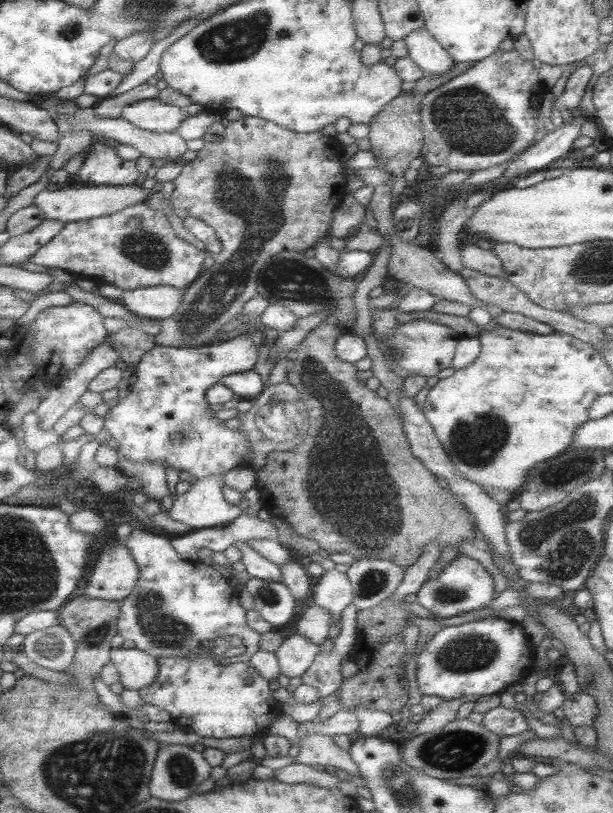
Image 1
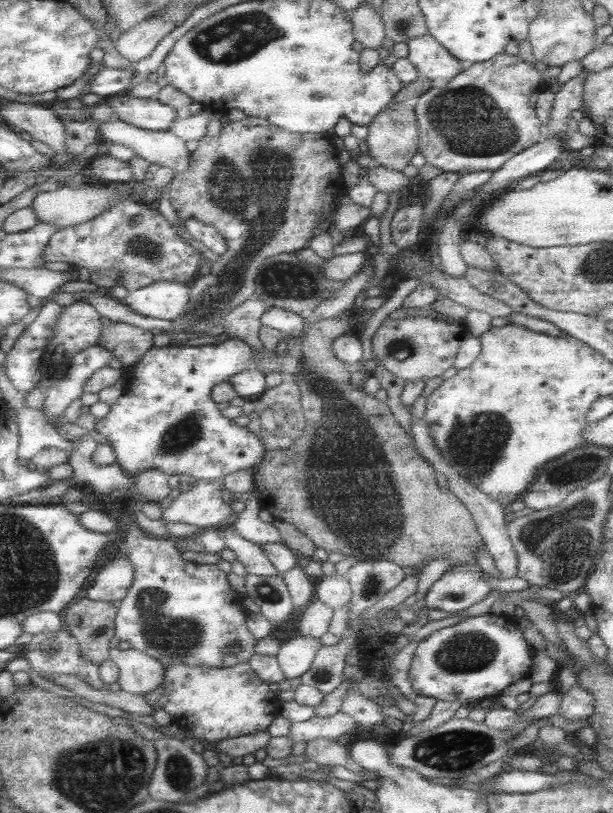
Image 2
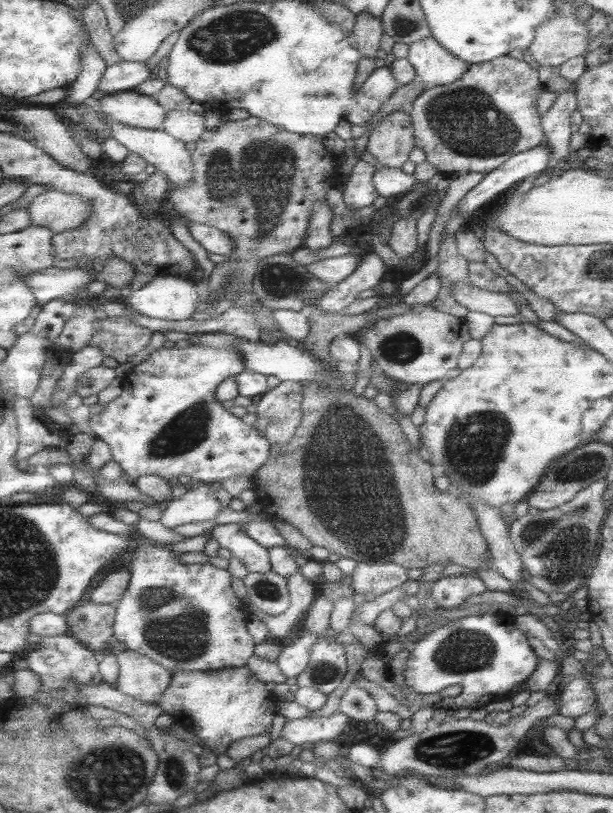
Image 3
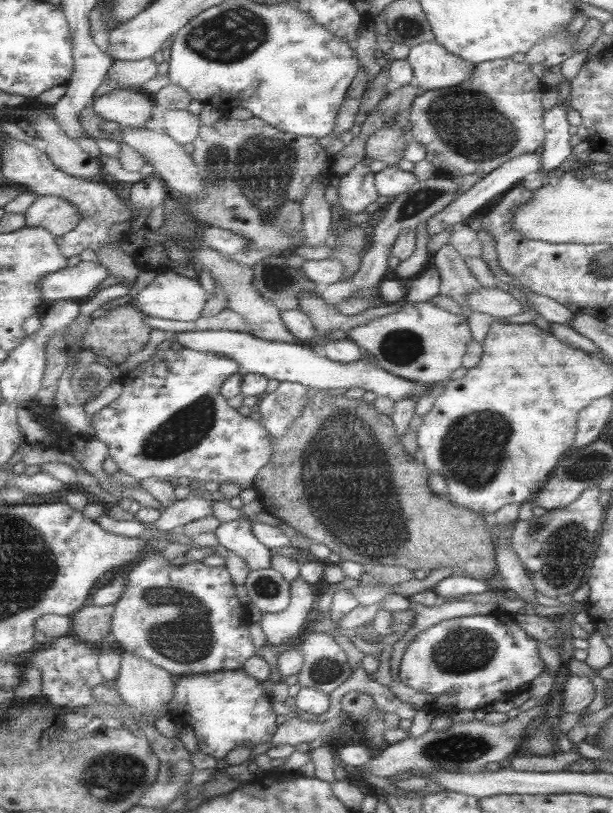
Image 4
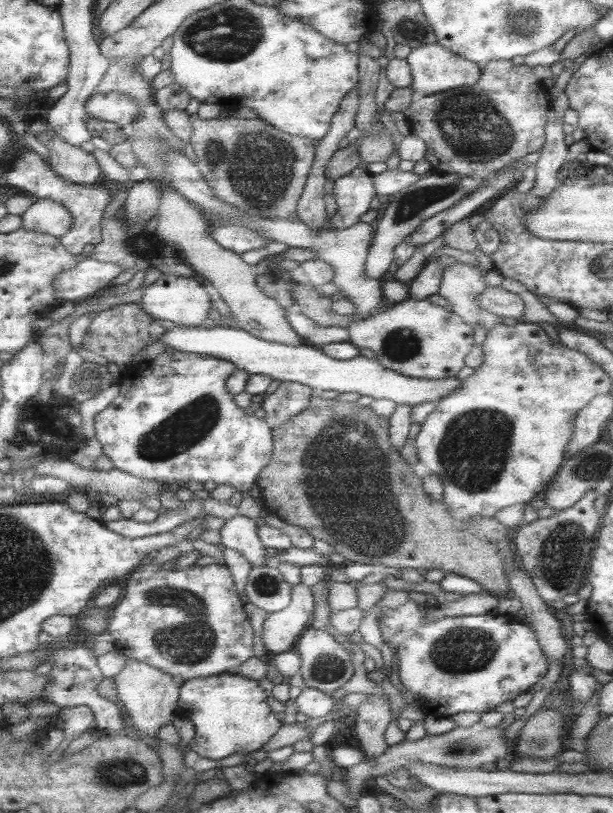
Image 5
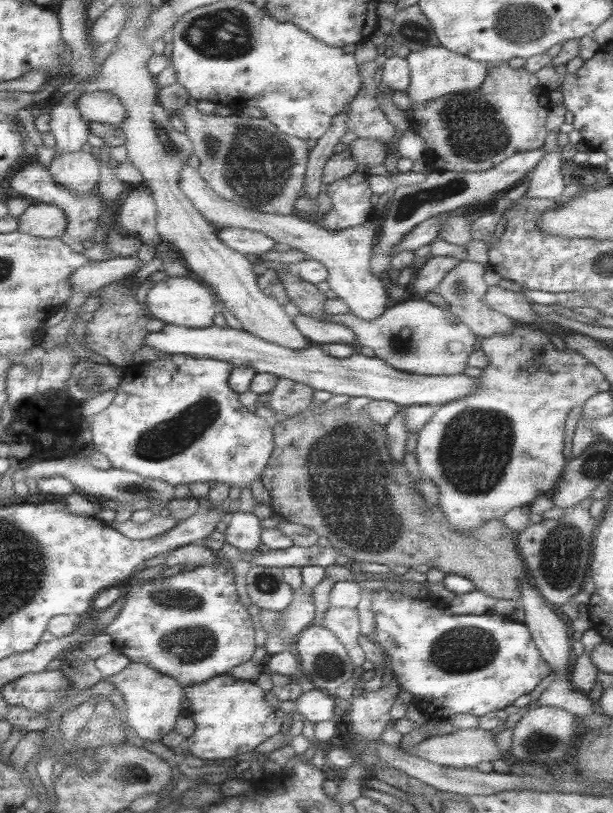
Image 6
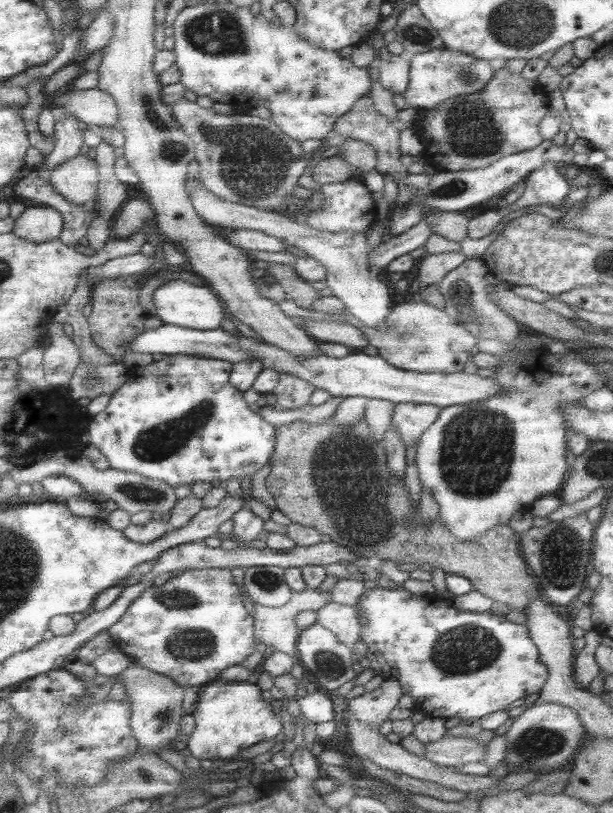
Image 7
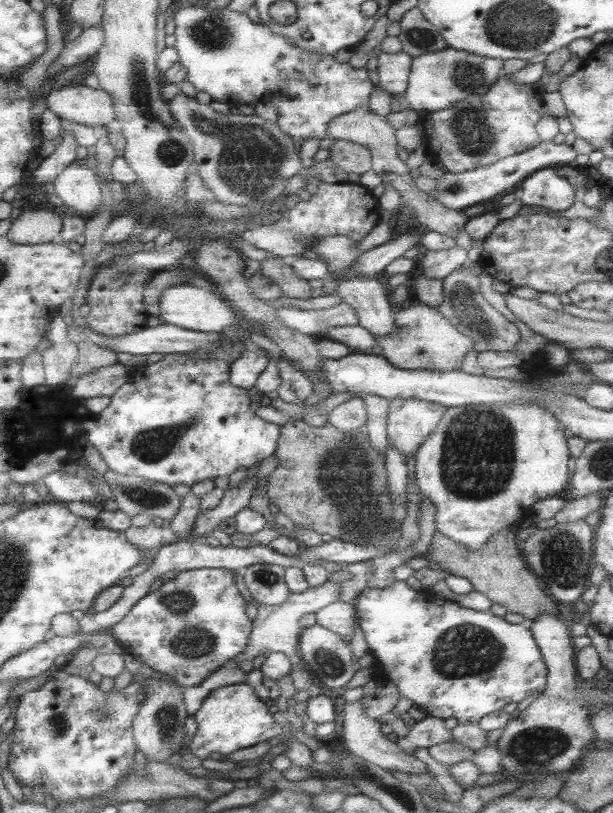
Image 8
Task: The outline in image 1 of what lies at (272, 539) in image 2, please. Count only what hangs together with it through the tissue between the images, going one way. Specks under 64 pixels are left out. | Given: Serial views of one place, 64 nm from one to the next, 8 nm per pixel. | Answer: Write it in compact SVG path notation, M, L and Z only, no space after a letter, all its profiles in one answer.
M256 488L246 490L245 498L248 501L248 508L244 512L229 522L225 526L206 527L203 529L191 530L191 532L181 535L180 537L171 538L172 548L178 552L180 558L196 561L197 551L201 548L208 548L212 552L224 552L226 548L234 545L234 542L248 542L250 540L277 539L278 530L269 520L262 520L258 517L257 512L261 509L260 492Z

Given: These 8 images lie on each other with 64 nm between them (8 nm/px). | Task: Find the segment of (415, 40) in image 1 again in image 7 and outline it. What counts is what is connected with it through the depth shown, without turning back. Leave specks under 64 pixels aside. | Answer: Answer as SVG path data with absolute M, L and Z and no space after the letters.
M444 46L415 54L409 61L409 83L403 92L407 107L417 110L432 110L454 96L482 91L492 79L498 63L474 58L470 54L454 52Z

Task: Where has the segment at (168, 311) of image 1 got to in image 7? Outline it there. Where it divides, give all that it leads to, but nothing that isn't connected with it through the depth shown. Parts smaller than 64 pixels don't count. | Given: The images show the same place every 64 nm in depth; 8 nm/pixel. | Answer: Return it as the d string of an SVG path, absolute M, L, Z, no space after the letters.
M176 279L162 283L160 288L154 291L152 302L156 308L156 316L162 322L186 327L192 330L212 330L222 326L224 318L230 316L224 309L223 303L206 285L194 285L186 280Z

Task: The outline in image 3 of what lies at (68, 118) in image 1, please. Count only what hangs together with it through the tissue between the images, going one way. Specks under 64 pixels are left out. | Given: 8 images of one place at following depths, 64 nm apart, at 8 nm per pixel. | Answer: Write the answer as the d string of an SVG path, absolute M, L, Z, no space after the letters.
M114 118L106 120L106 122L109 124L109 138L120 142L129 153L137 154L140 158L143 158L147 164L156 167L158 172L162 172L168 178L172 190L189 186L193 163L191 154L186 150L184 143L175 140L170 134L160 129L147 130L132 128L120 124L120 122L117 122Z

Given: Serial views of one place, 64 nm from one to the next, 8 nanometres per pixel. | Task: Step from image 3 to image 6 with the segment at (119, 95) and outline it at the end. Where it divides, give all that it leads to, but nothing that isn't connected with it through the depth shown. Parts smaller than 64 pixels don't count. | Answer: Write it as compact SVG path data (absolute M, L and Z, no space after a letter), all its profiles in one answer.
M86 90L77 101L80 113L89 121L120 127L125 122L125 107L116 95L100 90Z

